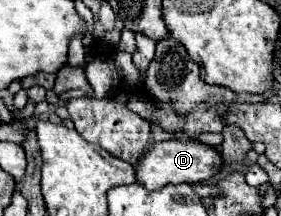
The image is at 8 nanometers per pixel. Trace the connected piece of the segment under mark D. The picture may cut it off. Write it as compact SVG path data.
M165 140L165 142L155 142L151 144L151 150L147 150L141 160L135 166L135 180L145 186L147 190L159 190L167 184L195 184L195 182L203 182L207 178L211 178L217 170L221 168L221 156L213 146L201 144L197 140Z

